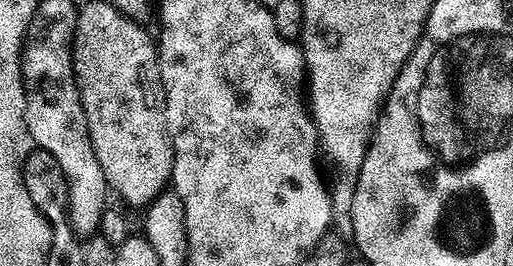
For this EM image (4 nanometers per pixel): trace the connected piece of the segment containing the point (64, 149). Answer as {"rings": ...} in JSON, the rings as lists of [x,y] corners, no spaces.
{"rings":[[[69,50],[26,51],[21,60],[21,74],[25,78],[27,130],[34,145],[59,162],[59,170],[63,170],[63,178],[69,187],[69,220],[78,237],[88,238],[101,227],[101,215],[110,203],[111,189],[103,174],[103,166],[99,166],[99,158],[95,158],[95,150],[91,146],[87,114],[83,110],[73,73],[73,53]]]}

